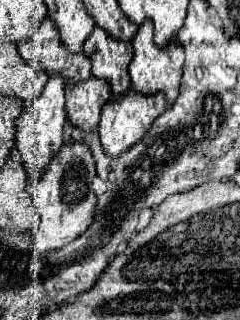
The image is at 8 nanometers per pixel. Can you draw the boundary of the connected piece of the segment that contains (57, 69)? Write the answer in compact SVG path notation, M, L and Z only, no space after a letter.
M45 16L43 24L31 38L33 50L29 52L31 62L39 62L47 74L61 74L65 80L81 82L91 76L91 60L83 52L67 52L59 42L59 28L51 24L51 18Z

